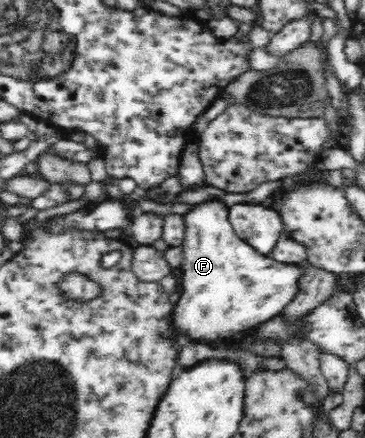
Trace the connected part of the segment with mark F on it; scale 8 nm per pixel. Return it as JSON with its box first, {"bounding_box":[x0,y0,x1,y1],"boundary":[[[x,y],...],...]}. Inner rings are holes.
{"bounding_box":[170,199,300,344],"boundary":[[[211,199],[192,206],[192,208],[185,214],[186,220],[186,238],[183,239],[181,248],[183,249],[182,257],[182,281],[180,281],[180,299],[178,303],[173,306],[171,311],[171,325],[170,334],[173,334],[173,339],[182,343],[185,339],[192,339],[196,343],[212,344],[216,341],[222,343],[222,339],[230,339],[230,337],[241,337],[258,324],[264,323],[267,319],[270,319],[273,315],[283,311],[294,296],[298,295],[298,281],[300,281],[300,270],[298,265],[284,264],[275,261],[273,258],[258,254],[245,240],[238,238],[238,235],[234,232],[230,221],[228,220],[228,207],[224,202],[218,199]]]}

